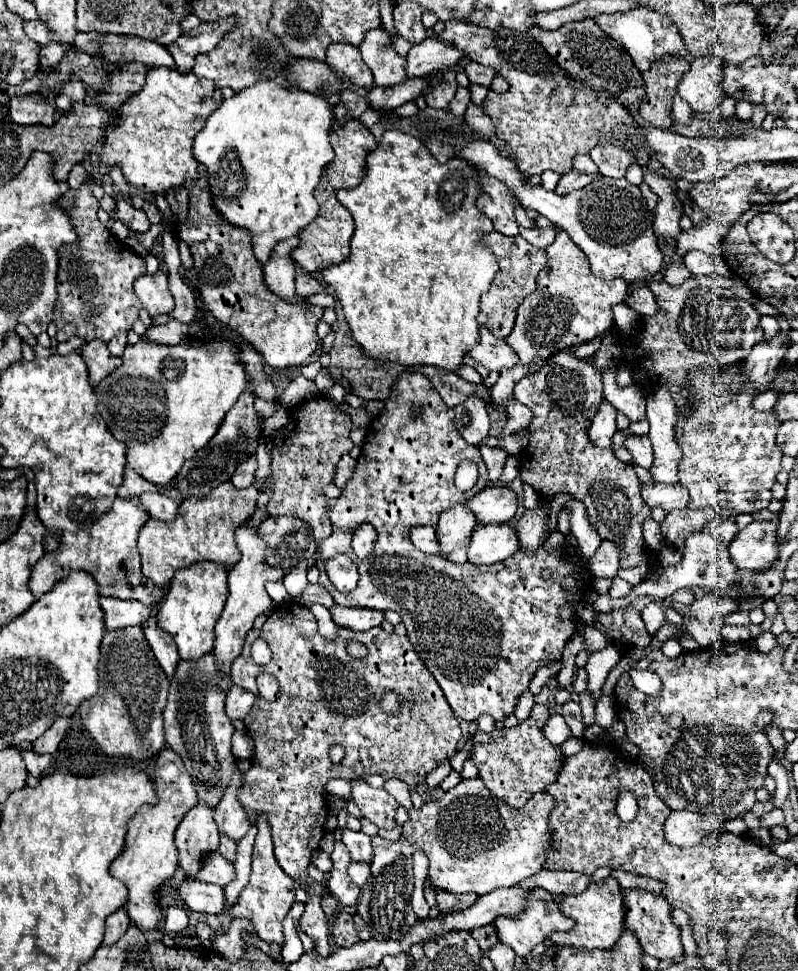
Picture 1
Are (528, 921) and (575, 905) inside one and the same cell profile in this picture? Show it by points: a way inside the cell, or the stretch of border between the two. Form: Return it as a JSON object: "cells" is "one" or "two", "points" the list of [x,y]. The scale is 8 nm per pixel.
{"cells":"two","points":[[549,940],[551,934],[558,931],[569,931],[576,926],[576,922],[571,917],[561,912],[555,898]]}

